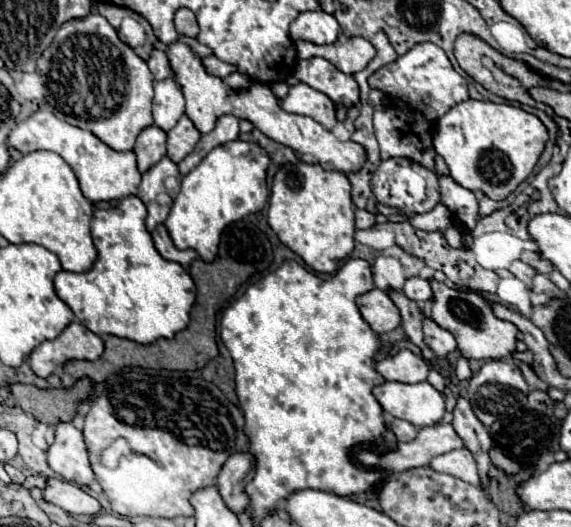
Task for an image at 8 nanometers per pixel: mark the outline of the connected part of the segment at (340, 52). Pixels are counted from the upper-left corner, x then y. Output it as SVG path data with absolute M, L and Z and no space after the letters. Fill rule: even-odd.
M339 34L337 42L331 46L297 42L297 56L299 56L299 60L321 56L321 58L329 60L333 66L337 66L341 72L355 74L371 62L371 58L375 56L375 48L365 38L347 38L347 36Z

